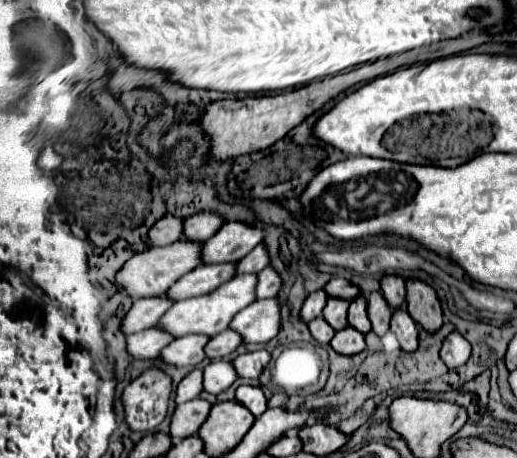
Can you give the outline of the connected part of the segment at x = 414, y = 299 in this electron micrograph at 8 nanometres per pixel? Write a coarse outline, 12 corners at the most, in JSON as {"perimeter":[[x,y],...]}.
{"perimeter":[[406,280],[406,310],[428,332],[442,326],[432,286]]}

